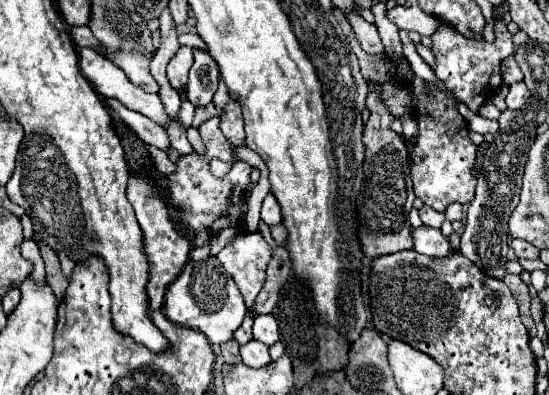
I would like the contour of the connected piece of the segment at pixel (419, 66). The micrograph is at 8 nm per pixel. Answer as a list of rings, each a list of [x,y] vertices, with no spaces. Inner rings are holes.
[[[399,30],[399,36],[403,44],[403,54],[408,59],[415,75],[426,81],[435,83],[439,89],[446,91],[445,85],[443,85],[443,83],[437,79],[434,71],[430,68],[430,66],[425,63],[423,59],[421,59],[415,49],[415,45],[409,39],[407,33],[408,32],[405,30]]]

